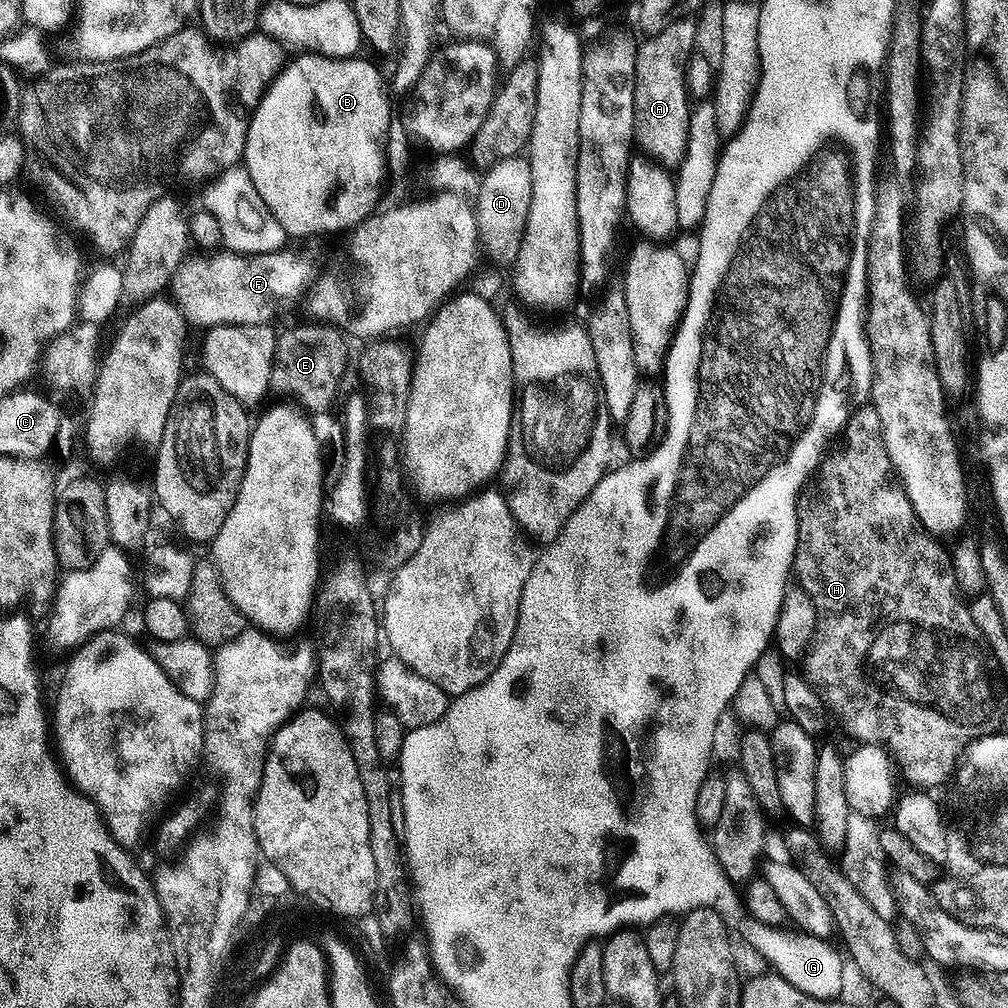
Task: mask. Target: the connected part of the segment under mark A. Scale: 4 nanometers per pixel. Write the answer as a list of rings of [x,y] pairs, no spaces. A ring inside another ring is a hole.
[[[685,18],[678,22],[670,22],[666,30],[651,33],[640,44],[640,49],[635,49],[636,57],[636,85],[634,86],[634,137],[635,143],[645,155],[657,160],[669,170],[679,168],[686,148],[686,134],[688,133],[688,114],[690,111],[690,97],[685,84],[685,72],[688,68],[688,59],[694,46],[697,21]]]

